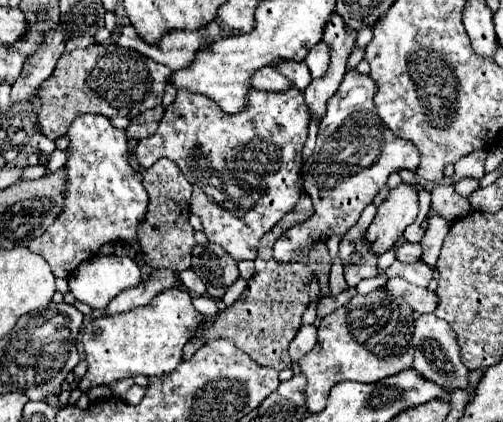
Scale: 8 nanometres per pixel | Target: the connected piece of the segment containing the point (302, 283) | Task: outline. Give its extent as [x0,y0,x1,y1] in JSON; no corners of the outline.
[197,194,333,370]

